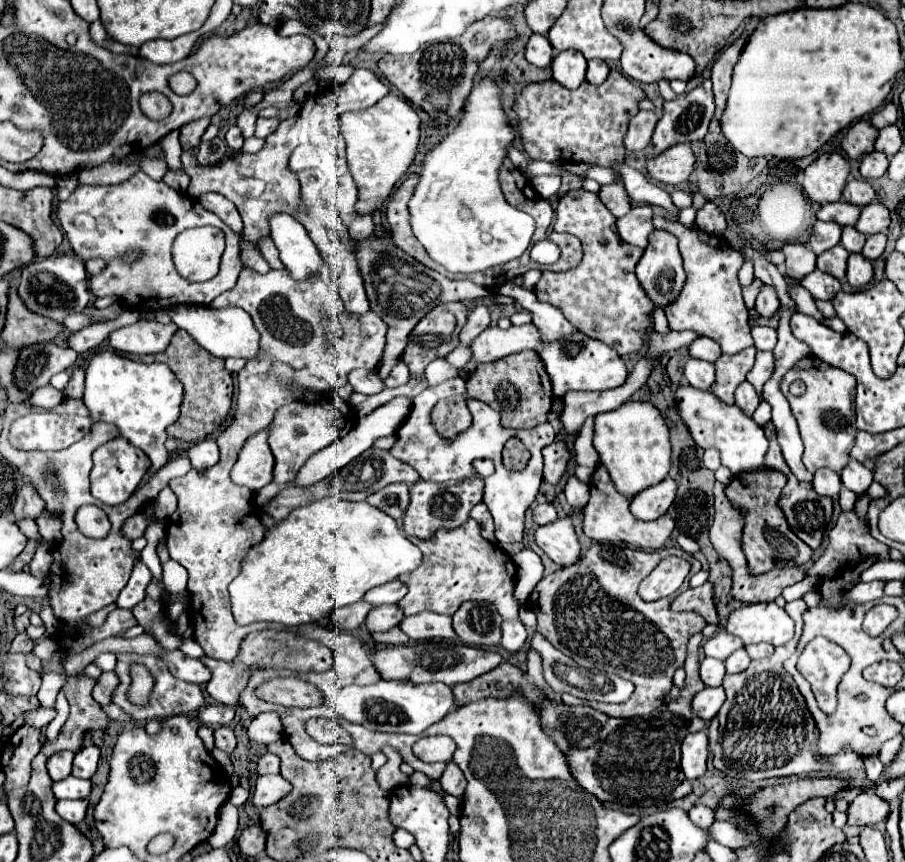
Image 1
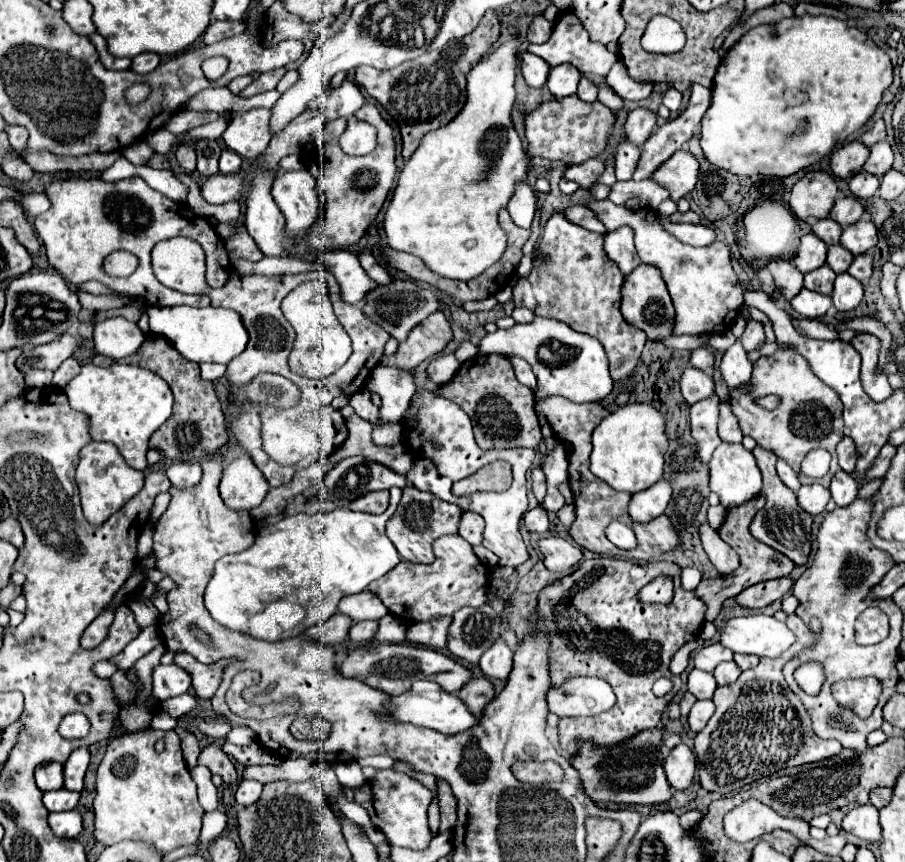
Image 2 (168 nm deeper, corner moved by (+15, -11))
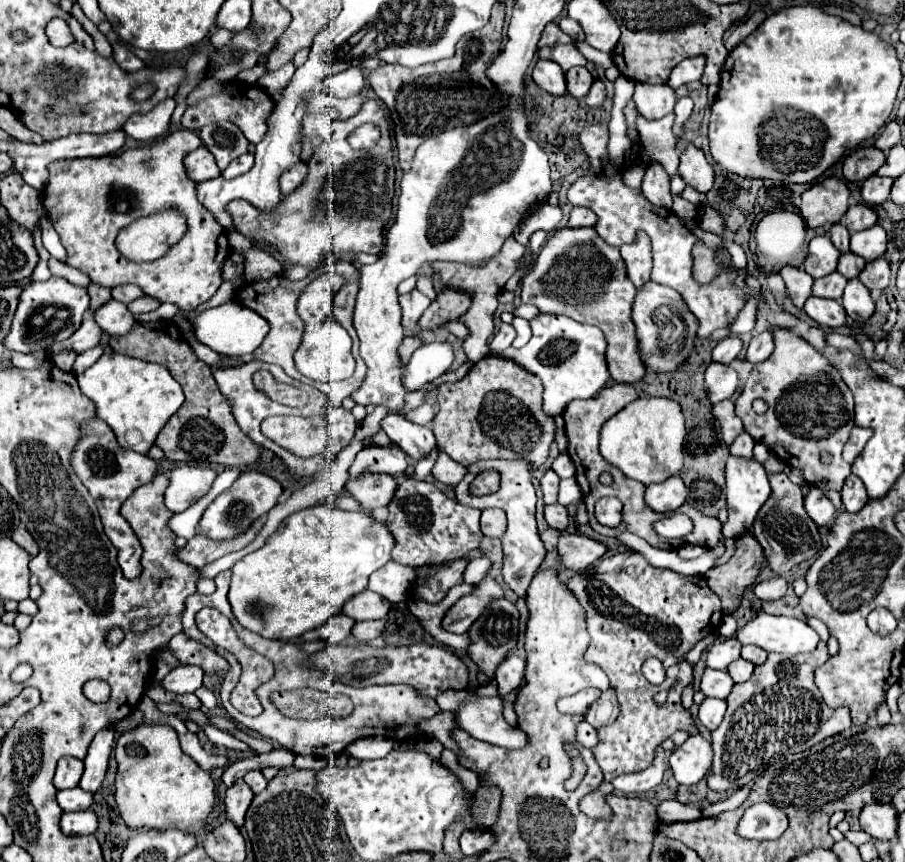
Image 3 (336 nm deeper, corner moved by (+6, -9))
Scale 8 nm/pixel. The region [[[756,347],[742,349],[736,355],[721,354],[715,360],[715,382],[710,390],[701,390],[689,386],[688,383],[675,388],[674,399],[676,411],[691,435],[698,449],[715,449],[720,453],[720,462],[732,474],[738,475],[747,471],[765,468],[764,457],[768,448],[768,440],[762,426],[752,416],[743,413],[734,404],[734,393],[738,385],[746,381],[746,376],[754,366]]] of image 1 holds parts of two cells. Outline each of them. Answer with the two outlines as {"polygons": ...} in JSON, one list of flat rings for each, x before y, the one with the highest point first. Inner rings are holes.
{"polygons":[[[756,347,742,349,736,355,721,354,715,360,715,382,711,384,710,392,724,403,734,404,734,393,738,385,746,381,746,376,754,366]],[[688,383,675,388,674,399,676,411,691,435,698,449,715,449,720,453,720,462,732,474,738,475,747,471,765,468,764,457,768,440,762,426,752,416,743,413,738,405,724,403,710,390,701,390]]]}

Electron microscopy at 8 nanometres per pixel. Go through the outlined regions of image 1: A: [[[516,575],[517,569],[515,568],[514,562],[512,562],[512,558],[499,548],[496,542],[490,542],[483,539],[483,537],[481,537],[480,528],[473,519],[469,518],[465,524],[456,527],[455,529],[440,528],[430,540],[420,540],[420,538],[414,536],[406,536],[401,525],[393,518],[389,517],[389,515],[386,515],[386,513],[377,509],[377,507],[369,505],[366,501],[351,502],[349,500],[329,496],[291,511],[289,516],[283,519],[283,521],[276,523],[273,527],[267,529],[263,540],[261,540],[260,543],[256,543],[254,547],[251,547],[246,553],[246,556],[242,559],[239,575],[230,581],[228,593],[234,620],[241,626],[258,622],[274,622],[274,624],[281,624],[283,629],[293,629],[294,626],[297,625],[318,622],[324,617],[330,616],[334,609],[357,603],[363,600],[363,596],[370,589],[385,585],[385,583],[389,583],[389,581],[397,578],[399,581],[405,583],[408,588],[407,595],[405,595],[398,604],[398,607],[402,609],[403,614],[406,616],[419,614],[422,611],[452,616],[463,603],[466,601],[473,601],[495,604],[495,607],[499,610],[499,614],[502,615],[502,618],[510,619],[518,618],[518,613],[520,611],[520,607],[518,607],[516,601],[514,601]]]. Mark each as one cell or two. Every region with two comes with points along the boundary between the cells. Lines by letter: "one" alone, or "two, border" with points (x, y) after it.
A: two, border (408, 536), (419, 549), (421, 561), (414, 569), (403, 572), (398, 578)

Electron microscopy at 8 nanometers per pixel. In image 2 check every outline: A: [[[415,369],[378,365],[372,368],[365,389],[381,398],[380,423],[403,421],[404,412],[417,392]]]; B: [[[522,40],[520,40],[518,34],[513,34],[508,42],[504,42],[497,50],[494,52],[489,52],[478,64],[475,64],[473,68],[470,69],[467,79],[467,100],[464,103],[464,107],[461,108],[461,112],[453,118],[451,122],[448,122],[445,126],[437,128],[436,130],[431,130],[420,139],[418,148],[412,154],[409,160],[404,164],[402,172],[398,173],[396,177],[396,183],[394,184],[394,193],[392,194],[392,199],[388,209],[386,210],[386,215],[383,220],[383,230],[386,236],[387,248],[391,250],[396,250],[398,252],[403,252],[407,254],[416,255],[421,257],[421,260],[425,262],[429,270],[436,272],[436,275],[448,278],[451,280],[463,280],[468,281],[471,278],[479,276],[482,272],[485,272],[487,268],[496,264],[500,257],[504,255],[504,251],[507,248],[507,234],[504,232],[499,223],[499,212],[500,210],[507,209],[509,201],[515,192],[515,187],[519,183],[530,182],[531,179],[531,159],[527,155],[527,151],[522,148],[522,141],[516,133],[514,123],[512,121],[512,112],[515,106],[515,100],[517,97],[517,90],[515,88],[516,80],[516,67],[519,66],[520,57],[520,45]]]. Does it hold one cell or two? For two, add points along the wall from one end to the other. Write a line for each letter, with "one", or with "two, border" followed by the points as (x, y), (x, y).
A: one
B: one

